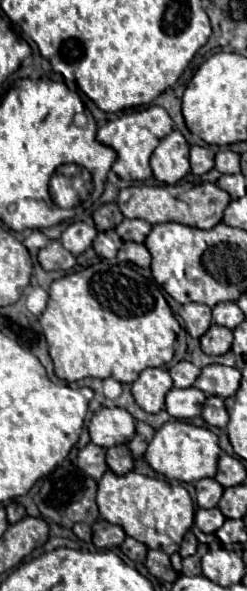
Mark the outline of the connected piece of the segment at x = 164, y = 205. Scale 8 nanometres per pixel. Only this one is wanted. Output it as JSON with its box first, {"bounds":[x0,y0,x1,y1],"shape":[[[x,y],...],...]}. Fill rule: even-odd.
{"bounds":[116,181,230,229],"shape":[[[180,181],[176,185],[140,185],[140,187],[126,187],[118,193],[116,199],[120,211],[128,219],[144,219],[148,223],[166,223],[166,221],[178,221],[190,227],[198,229],[212,229],[222,221],[222,213],[226,205],[230,203],[230,195],[214,183],[186,183]]]}

